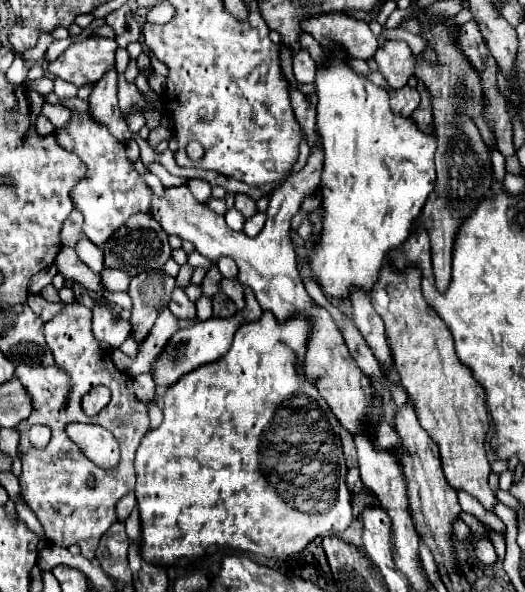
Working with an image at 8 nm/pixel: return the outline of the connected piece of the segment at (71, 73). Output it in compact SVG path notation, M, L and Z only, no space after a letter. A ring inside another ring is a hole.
M86 39L82 43L70 45L56 61L48 65L48 71L76 87L84 83L96 83L108 69L114 67L116 47L118 45L114 39Z

